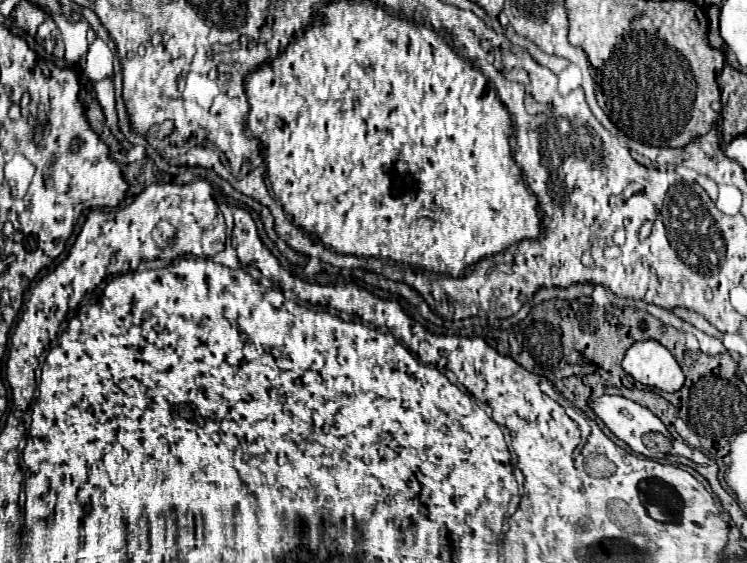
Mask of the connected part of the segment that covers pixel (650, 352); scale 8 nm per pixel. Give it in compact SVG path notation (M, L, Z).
M636 341L624 355L622 367L636 381L660 389L678 391L684 383L684 373L674 355L658 341Z

